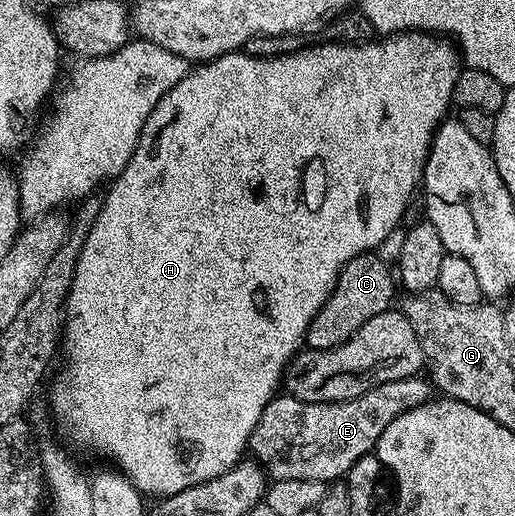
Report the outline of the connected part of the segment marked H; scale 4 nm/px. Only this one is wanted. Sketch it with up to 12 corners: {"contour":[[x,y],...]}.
{"contour":[[463,62],[190,68],[85,236],[49,405],[164,499],[246,456]]}

